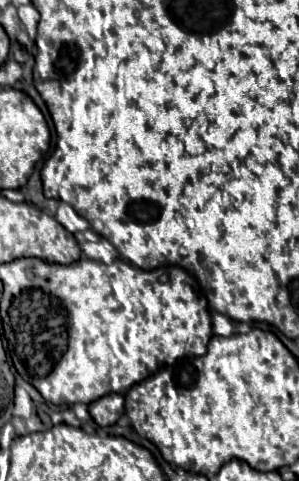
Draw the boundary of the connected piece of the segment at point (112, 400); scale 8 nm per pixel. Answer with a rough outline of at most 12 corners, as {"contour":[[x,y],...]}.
{"contour":[[106,394],[88,406],[90,416],[102,428],[124,414],[124,396]]}

